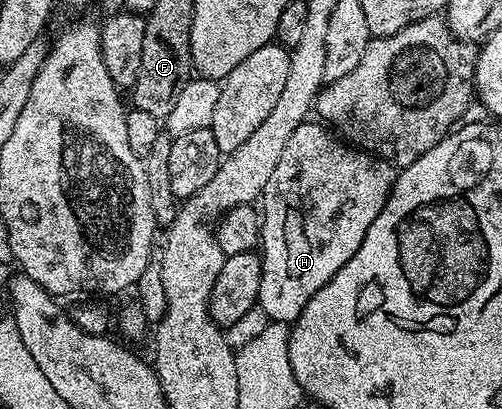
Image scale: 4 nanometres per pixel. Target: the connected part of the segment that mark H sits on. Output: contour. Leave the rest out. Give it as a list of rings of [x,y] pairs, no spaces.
[[[307,122],[296,126],[260,197],[262,277],[257,307],[264,310],[271,322],[293,325],[304,306],[312,302],[312,294],[323,288],[338,273],[340,266],[360,250],[364,234],[368,234],[368,226],[372,226],[380,210],[384,210],[398,174],[399,169],[390,161],[351,146],[325,123]]]

